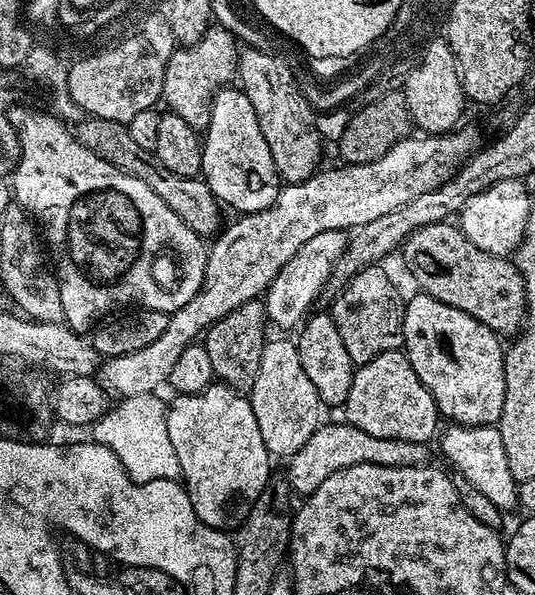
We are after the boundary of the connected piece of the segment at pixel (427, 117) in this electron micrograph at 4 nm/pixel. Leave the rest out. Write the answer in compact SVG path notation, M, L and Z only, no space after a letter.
M431 39L426 49L421 49L423 61L409 69L410 77L406 80L404 91L411 121L418 124L426 134L441 134L459 127L458 119L468 107L466 92L462 89L462 75L458 73L458 63L454 52L445 39Z

